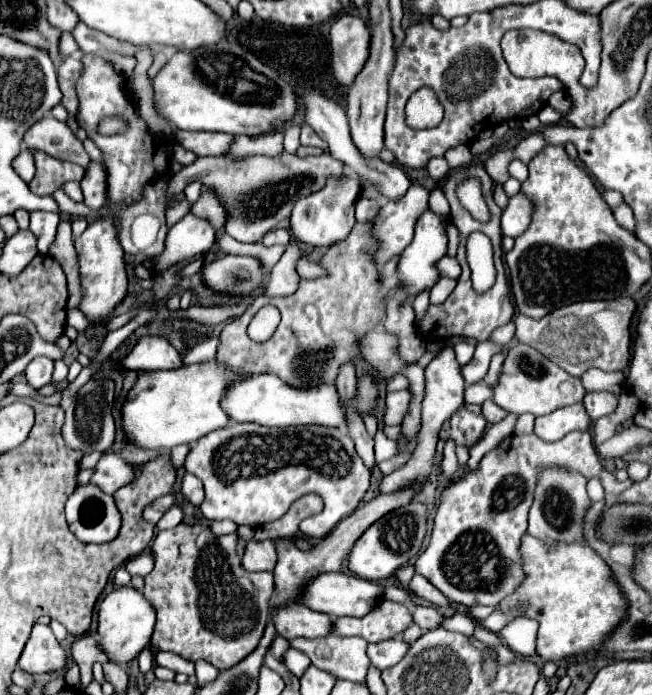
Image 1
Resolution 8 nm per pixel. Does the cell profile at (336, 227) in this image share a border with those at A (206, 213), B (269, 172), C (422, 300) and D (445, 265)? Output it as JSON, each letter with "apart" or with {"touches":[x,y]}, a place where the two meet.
{"A":"apart","B":{"touches":[312,193]},"C":"apart","D":"apart"}

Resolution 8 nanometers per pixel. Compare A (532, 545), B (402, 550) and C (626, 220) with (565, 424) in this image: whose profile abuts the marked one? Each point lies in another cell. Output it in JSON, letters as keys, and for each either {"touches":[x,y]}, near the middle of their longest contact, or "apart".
{"A":"apart","B":"apart","C":"apart"}

